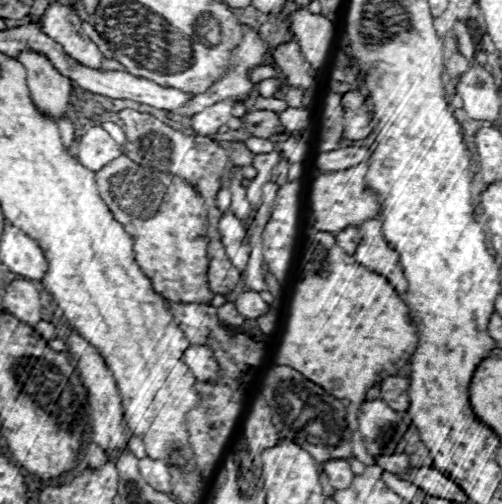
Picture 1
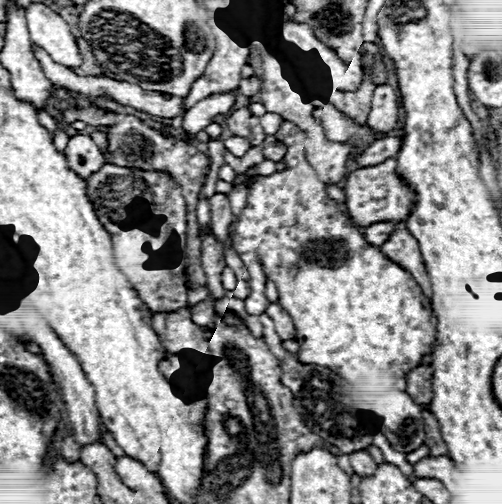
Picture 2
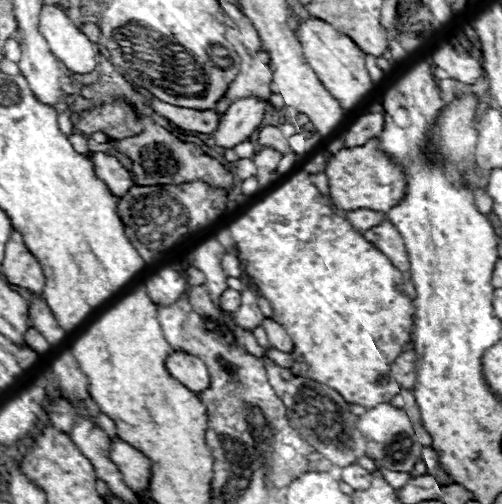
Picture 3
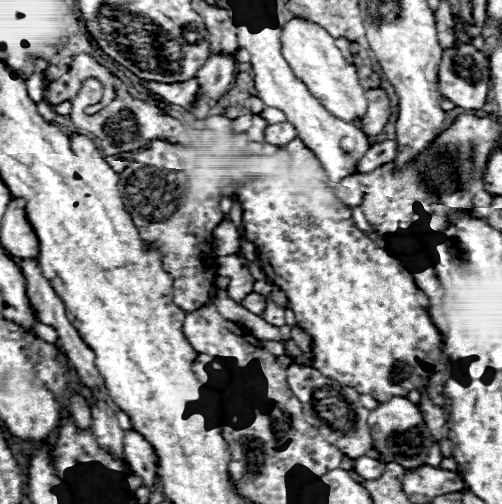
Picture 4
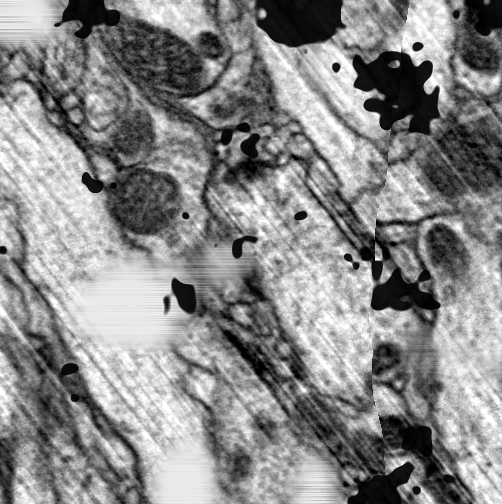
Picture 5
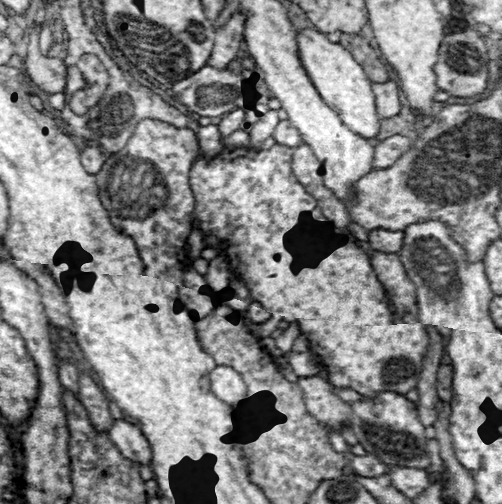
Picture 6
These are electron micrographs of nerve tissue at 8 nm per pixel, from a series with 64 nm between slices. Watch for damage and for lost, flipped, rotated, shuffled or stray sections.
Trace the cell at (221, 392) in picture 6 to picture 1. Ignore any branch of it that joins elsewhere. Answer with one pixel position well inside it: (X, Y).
(201, 359)

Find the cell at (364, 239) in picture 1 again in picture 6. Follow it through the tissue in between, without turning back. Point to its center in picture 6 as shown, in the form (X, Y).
(387, 266)

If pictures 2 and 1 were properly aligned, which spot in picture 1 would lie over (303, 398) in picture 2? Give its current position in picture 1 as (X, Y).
(275, 401)

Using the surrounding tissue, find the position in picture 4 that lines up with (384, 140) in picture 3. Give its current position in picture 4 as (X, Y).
(388, 167)

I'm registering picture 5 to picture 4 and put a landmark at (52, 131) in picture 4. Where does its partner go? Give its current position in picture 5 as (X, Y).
(67, 142)

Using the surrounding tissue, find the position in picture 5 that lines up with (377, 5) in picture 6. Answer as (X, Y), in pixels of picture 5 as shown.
(393, 19)

